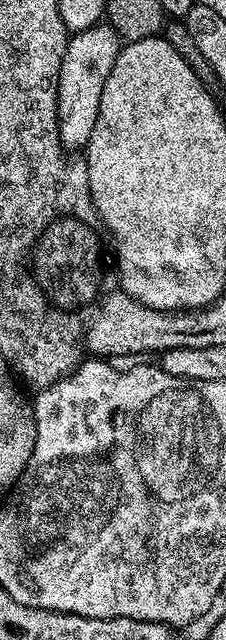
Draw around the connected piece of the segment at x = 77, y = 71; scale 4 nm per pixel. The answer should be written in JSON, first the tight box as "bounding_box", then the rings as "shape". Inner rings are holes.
{"bounding_box":[57,24,123,148],"shape":[[[108,24],[78,30],[70,37],[63,64],[59,68],[57,89],[57,123],[61,142],[67,148],[88,147],[91,132],[95,132],[95,120],[99,116],[103,84],[107,84],[107,76],[111,76],[111,68],[115,68],[122,45],[123,39],[117,34],[116,28]]]}

